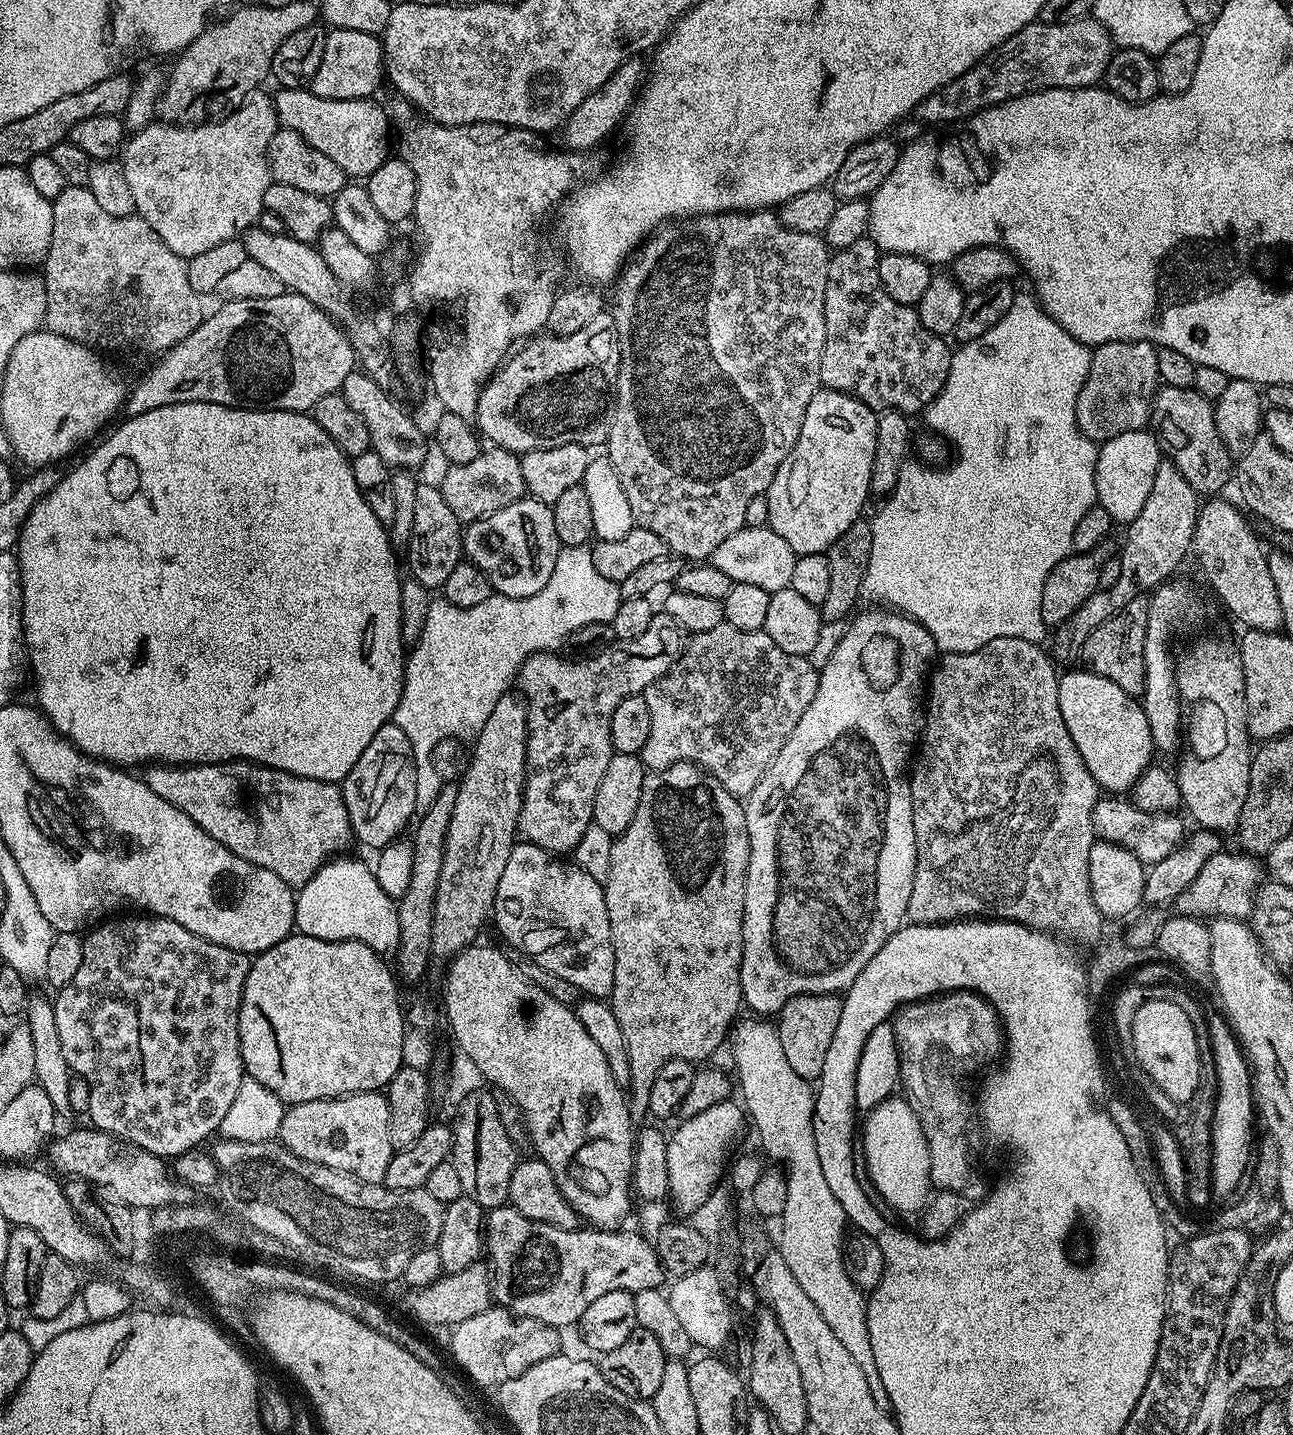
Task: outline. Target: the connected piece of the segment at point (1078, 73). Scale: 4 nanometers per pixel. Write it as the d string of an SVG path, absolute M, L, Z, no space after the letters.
M1094 18L1061 24L1043 22L1027 24L1021 32L1006 38L1006 42L1002 42L993 52L980 59L969 72L927 96L924 103L916 108L915 119L925 120L928 124L955 125L957 122L967 120L974 113L981 112L983 108L988 108L991 104L1013 100L1026 92L1041 92L1047 88L1090 88L1099 85L1110 66L1113 51L1111 34Z

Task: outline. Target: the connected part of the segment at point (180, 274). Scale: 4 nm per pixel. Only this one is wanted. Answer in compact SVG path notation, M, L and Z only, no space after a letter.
M70 186L52 201L54 226L42 265L46 286L47 331L62 334L101 353L156 352L163 354L199 326L206 315L201 296L190 286L188 260L174 254L139 214L115 216L98 206L86 186Z

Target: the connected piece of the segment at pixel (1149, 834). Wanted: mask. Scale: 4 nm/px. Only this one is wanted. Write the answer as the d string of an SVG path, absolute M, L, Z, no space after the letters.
M1101 798L1094 806L1092 821L1097 837L1109 840L1130 850L1145 866L1162 862L1162 858L1170 855L1175 848L1179 848L1186 839L1184 824L1179 815L1170 812L1147 812L1134 807L1128 798Z

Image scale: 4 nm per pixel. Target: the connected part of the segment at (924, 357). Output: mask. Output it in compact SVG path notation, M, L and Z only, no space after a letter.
M870 238L860 239L852 246L833 251L828 262L824 317L826 318L826 342L822 346L820 383L825 389L853 396L867 408L881 412L903 412L912 418L923 413L932 399L942 390L950 374L953 349L943 336L935 336L922 326L915 307L894 302L878 278L878 262L881 251Z

